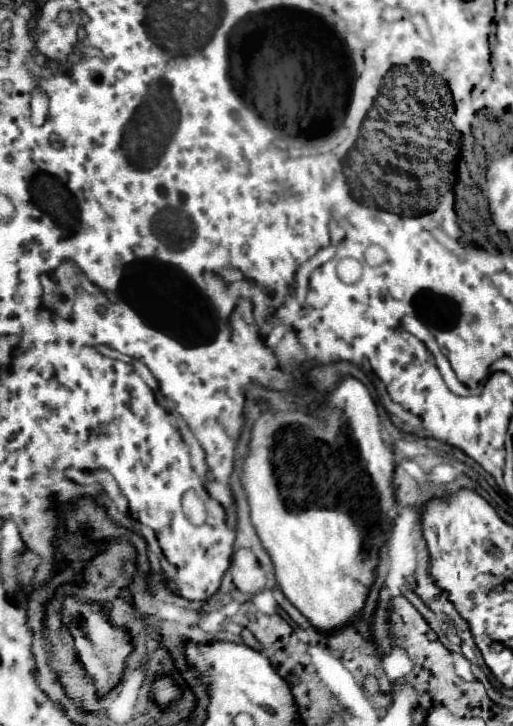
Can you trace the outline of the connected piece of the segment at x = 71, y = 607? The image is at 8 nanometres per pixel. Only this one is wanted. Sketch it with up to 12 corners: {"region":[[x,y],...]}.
{"region":[[64,599],[62,615],[104,695],[132,653],[100,607]]}

